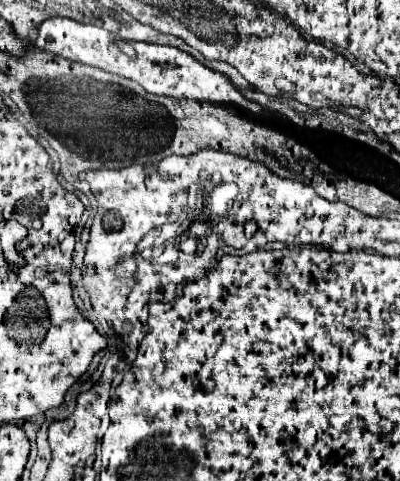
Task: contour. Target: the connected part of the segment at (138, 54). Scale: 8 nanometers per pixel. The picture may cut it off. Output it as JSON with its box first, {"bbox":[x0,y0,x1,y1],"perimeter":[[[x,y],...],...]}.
{"bbox":[34,17,268,115],"perimeter":[[[52,17],[42,21],[36,29],[36,39],[34,39],[36,49],[50,51],[64,59],[94,65],[108,73],[116,73],[120,77],[132,79],[140,83],[146,91],[156,95],[192,97],[192,99],[210,101],[210,103],[232,103],[236,107],[250,111],[252,115],[268,115],[268,111],[260,109],[256,103],[242,99],[242,95],[238,95],[238,89],[234,89],[224,75],[218,75],[218,71],[204,67],[192,55],[168,45],[152,45],[142,41],[128,41],[128,43],[132,49],[124,51],[120,45],[116,45],[116,37],[110,31],[96,25],[84,25],[68,17]]]}

